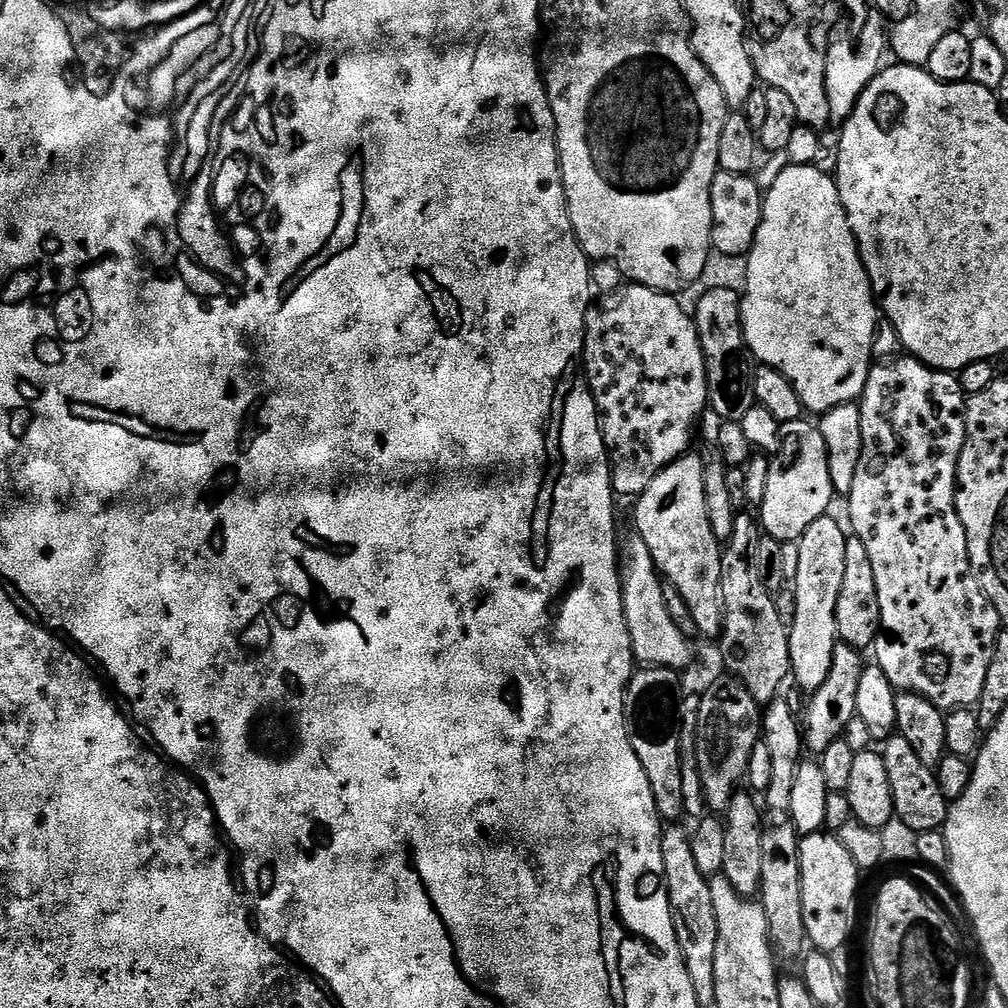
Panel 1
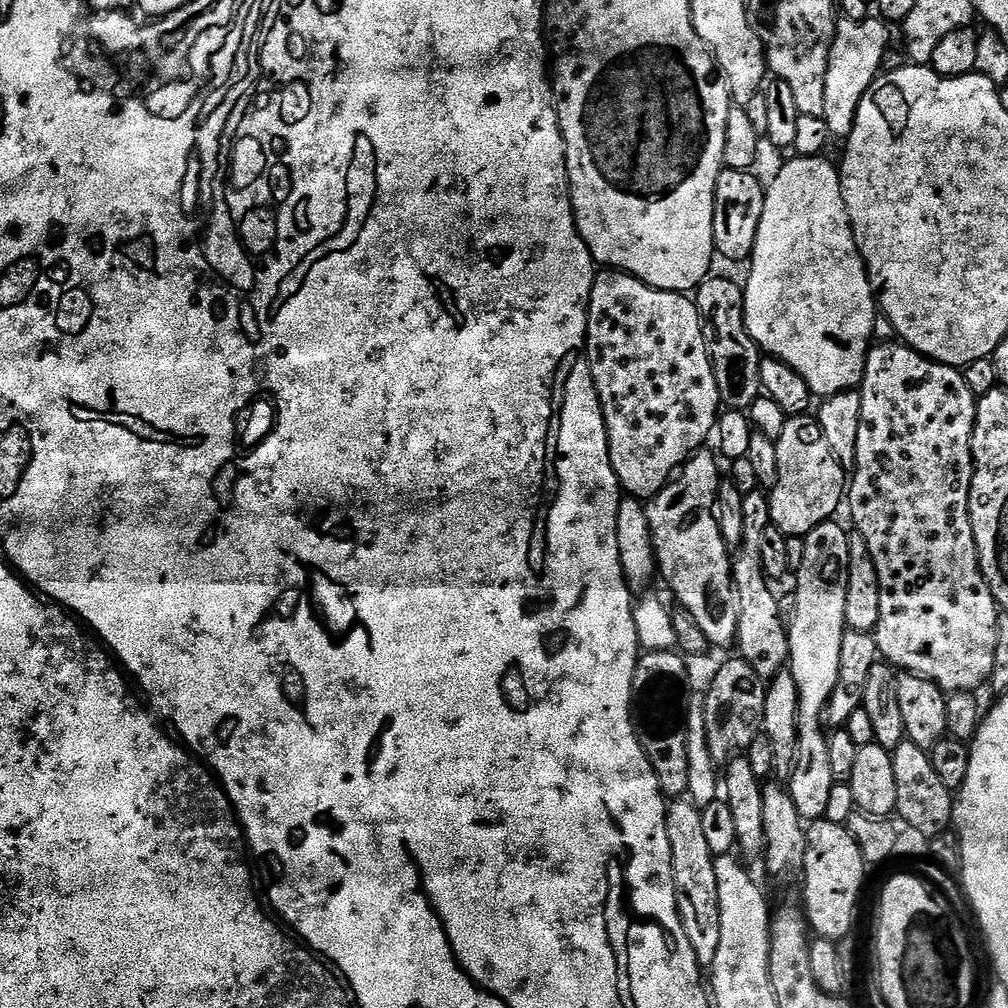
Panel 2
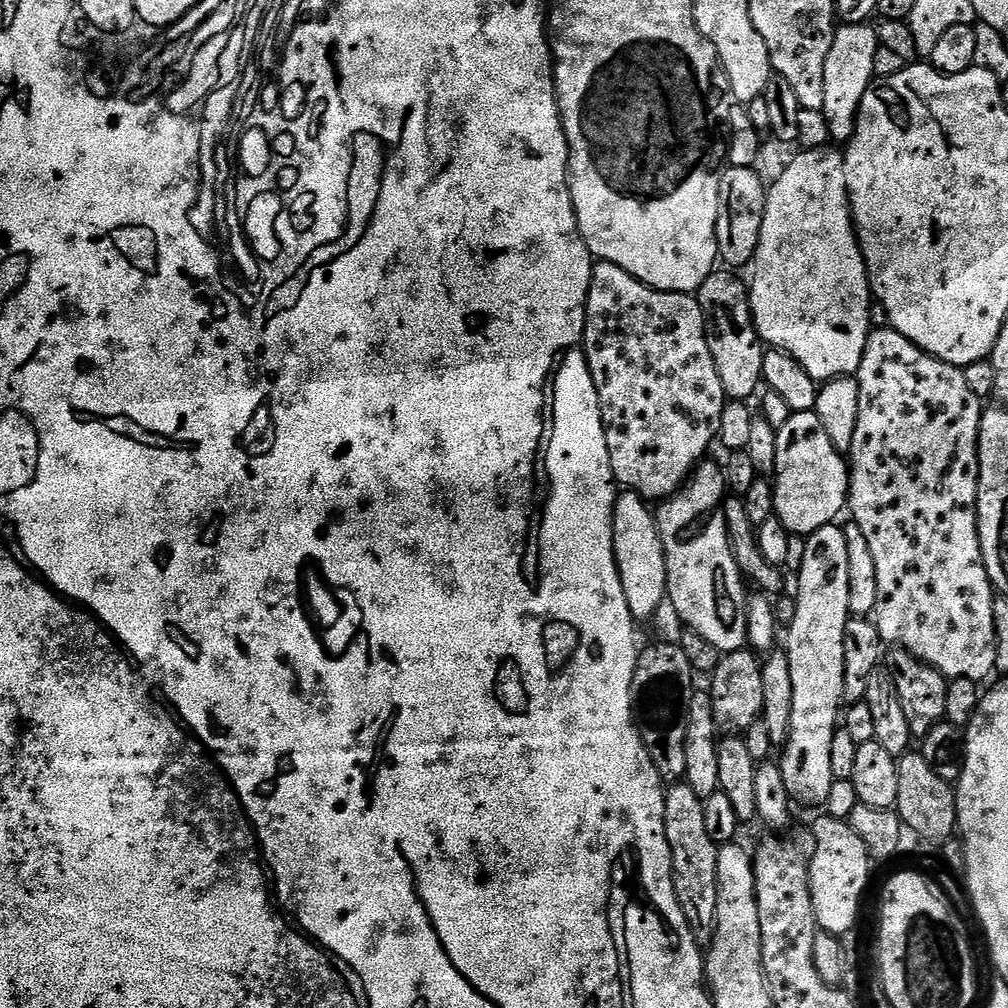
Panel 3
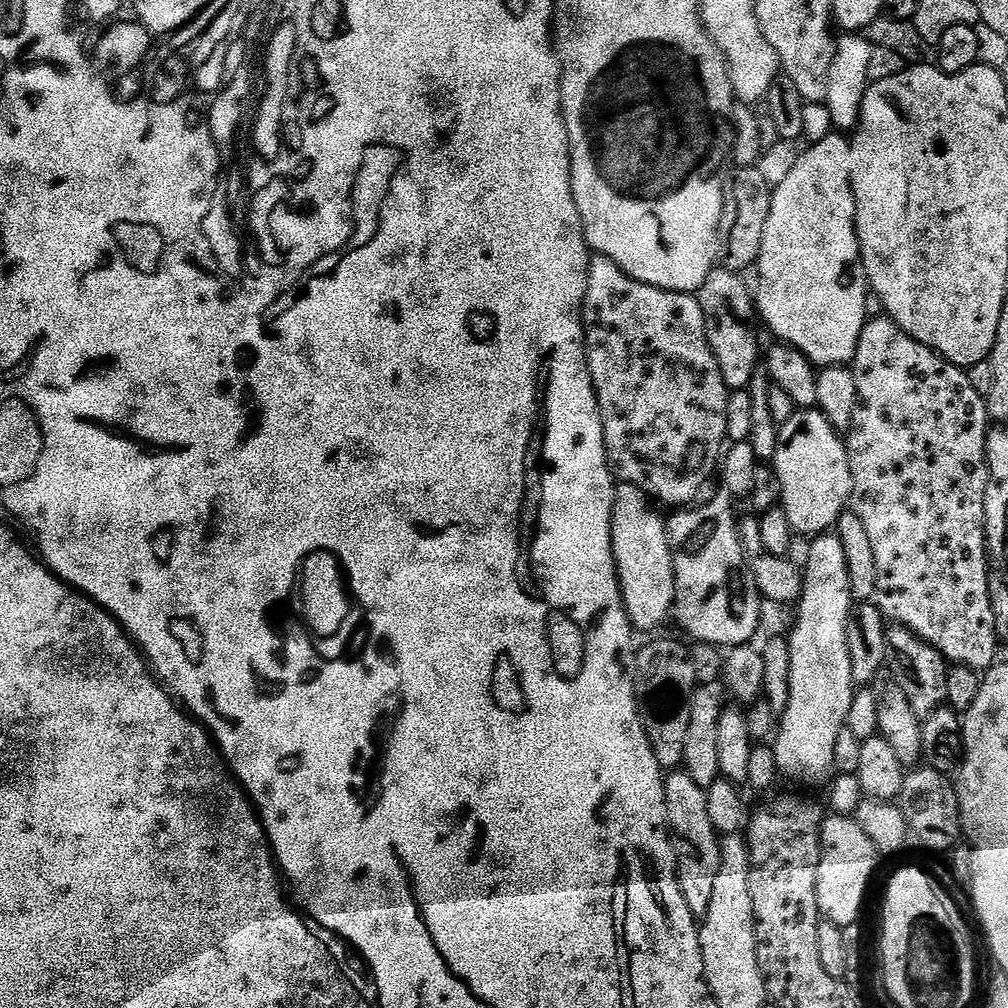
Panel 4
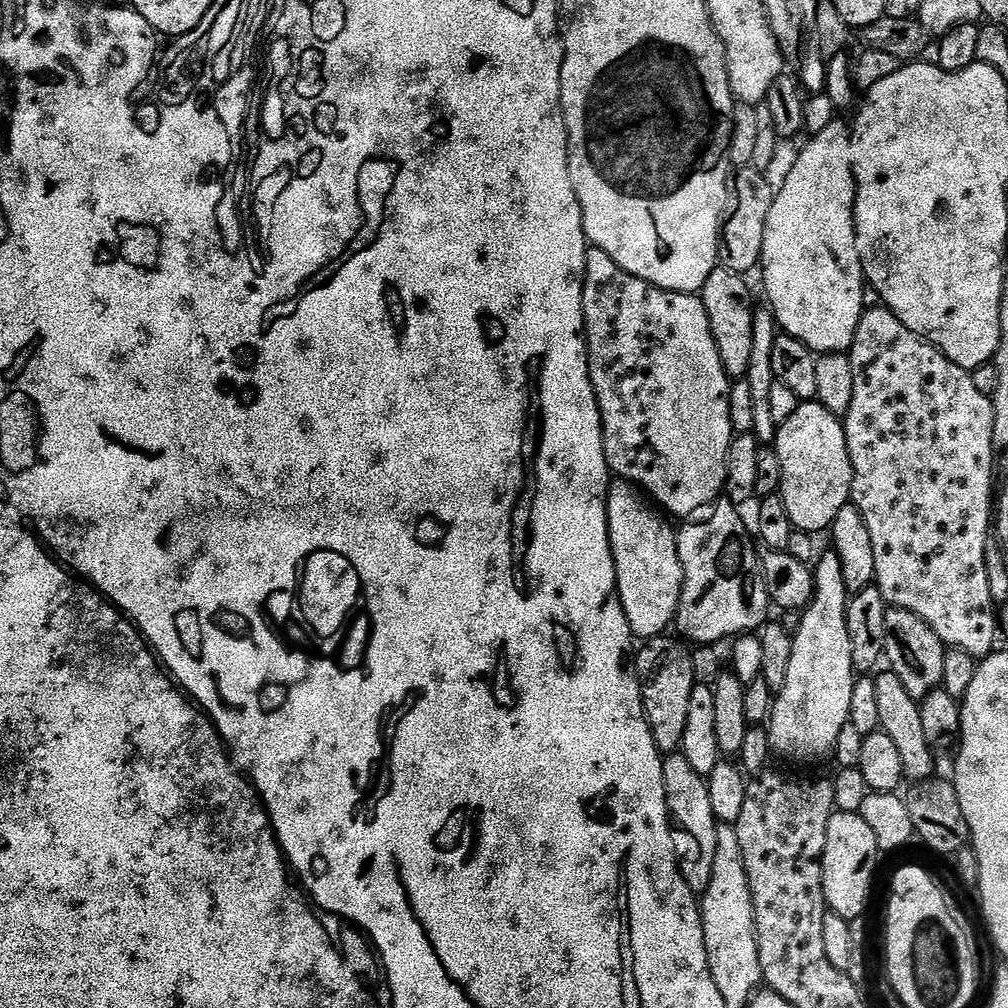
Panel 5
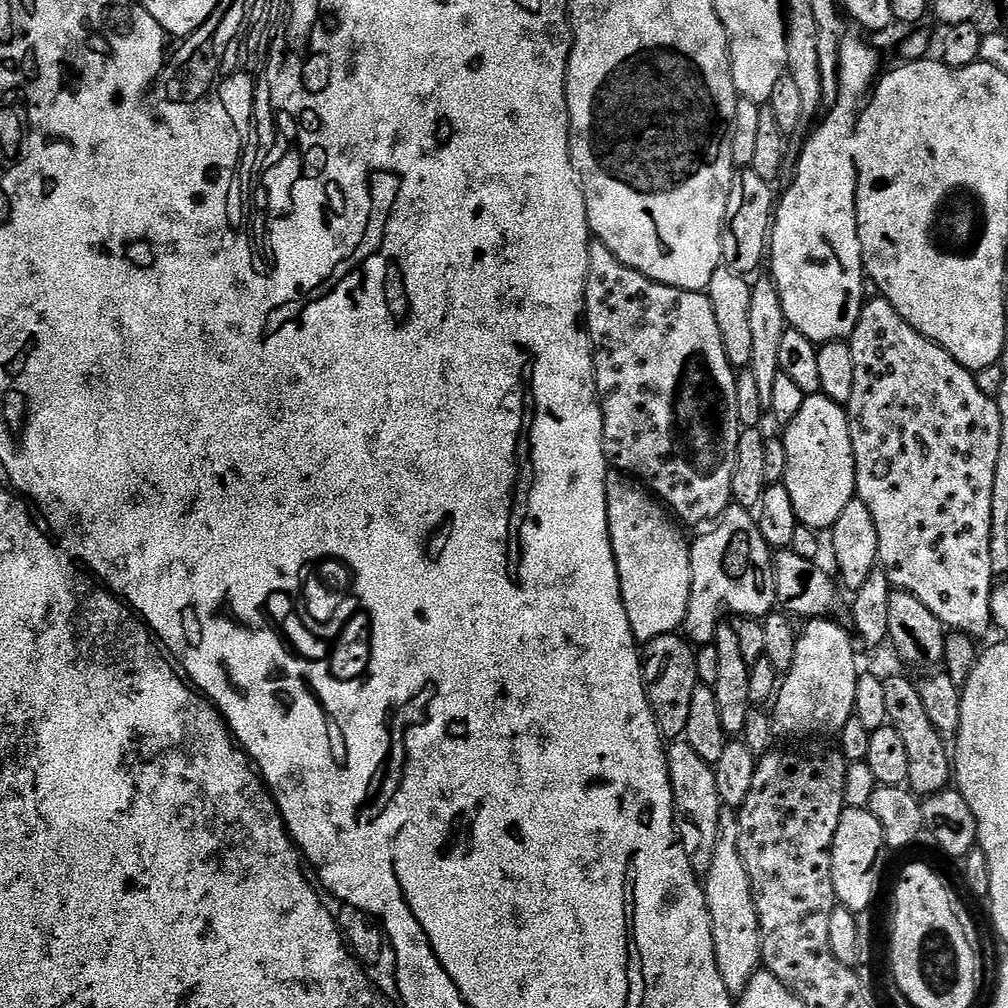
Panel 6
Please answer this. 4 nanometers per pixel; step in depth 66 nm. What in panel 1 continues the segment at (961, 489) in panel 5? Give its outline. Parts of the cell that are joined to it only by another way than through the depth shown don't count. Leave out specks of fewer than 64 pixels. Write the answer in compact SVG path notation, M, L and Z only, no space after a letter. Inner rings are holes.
M911 354L901 357L901 360L888 360L885 364L873 363L872 369L868 371L864 395L858 401L862 414L862 458L858 464L858 474L854 474L854 486L846 494L848 520L852 523L851 531L870 553L870 566L874 566L874 584L878 586L880 634L876 637L874 645L874 662L886 674L886 678L890 678L897 690L917 692L919 696L925 696L927 700L934 702L934 706L941 710L971 709L980 703L982 686L986 686L986 673L990 670L994 646L1000 637L1002 625L998 610L994 610L994 606L989 604L988 595L982 590L982 586L976 581L976 573L972 571L966 530L962 526L962 518L958 518L956 509L956 476L960 472L960 455L966 442L966 393L953 373L932 368Z

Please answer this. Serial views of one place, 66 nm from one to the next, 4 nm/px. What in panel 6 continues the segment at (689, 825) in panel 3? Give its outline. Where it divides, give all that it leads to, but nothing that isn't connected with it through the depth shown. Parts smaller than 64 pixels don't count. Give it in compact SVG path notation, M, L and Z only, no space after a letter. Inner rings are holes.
M677 738L667 745L668 769L670 770L670 786L672 787L672 803L675 807L677 817L688 827L688 840L686 844L691 849L692 869L697 874L706 874L710 868L710 862L714 856L714 846L720 833L720 814L722 803L718 794L718 787L715 781L715 770L713 765L706 763L702 758L698 758L698 753L694 751L694 746L690 746L687 740Z

